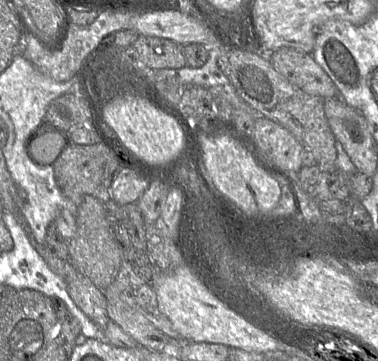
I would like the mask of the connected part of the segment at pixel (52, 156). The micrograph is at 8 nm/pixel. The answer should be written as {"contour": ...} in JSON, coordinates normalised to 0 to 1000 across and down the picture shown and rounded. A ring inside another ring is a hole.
{"contour":[[[116,324],[116,338],[95,357],[98,374],[87,377],[71,404],[71,421],[79,438],[98,454],[106,457],[140,457],[148,440],[156,435],[167,413],[183,399],[183,368],[169,368],[143,349],[119,341],[119,324]]]}

